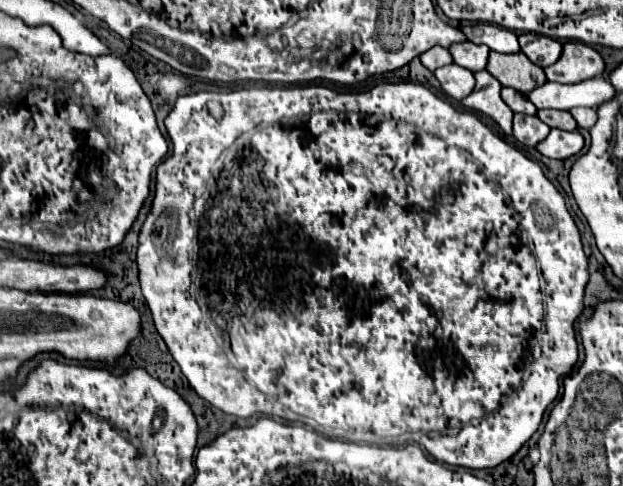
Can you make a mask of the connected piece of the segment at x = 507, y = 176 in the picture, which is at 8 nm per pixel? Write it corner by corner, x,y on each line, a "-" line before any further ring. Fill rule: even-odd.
400,81
400,82
399,82
399,84
391,84
391,82
383,82
383,84
377,84
377,86
375,86
375,88
371,88
371,90
367,90
367,92
337,92
337,90
331,90
331,88
327,88
327,86
295,86
295,88
271,88
271,86
265,86
265,88
241,88
241,90
233,90
233,92
225,92
225,94
221,94
221,92
219,92
219,94
215,94
215,92
199,92
199,94
191,94
191,96
181,96
181,98
179,98
179,100
177,100
177,102
175,102
175,108
173,108
173,110
171,110
171,112
169,112
169,116
167,116
167,118
165,118
165,126
167,126
167,132
169,132
169,136
171,136
171,142
173,142
173,156
171,156
171,158
167,158
167,160
165,160
165,162
163,162
163,164
161,164
161,166
159,166
159,168
157,168
157,190
155,190
155,200
153,200
153,206
151,206
151,214
149,214
149,216
147,216
147,220
145,220
145,224
143,224
143,228
141,228
141,234
139,234
139,250
137,250
137,253
136,253
136,263
137,263
137,268
139,268
139,284
141,284
141,292
143,292
143,296
145,296
145,302
147,302
147,306
149,306
149,310
151,310
151,316
153,316
153,324
155,324
155,328
157,328
157,332
159,332
159,336
161,336
161,338
163,338
163,340
165,340
165,344
167,344
167,348
169,348
169,352
171,352
171,356
173,356
173,358
175,358
175,362
177,362
177,364
179,364
179,368
181,368
181,372
183,372
183,376
185,376
185,378
187,378
187,380
189,380
189,384
191,384
191,388
193,388
193,390
195,390
195,392
197,392
197,394
199,394
199,396
201,396
201,398
203,398
203,400
205,400
205,402
209,402
209,404
211,404
211,406
215,406
215,408
219,408
219,410
221,410
221,412
225,412
225,414
231,414
231,416
237,416
237,418
251,418
251,416
253,416
253,414
267,414
267,416
279,416
279,418
283,418
283,420
278,420
278,419
275,419
275,418
273,418
273,420
277,420
277,422
283,422
283,424
295,424
295,426
305,426
305,428
311,428
311,430
317,430
317,432
319,432
319,434
323,434
323,436
329,436
329,438
339,438
339,440
341,440
341,442
342,442
342,441
343,441
343,442
345,442
345,444
347,444
347,448
345,448
345,450
343,450
343,454
345,454
345,458
357,458
357,444
359,444
359,446
363,446
363,460
365,460
365,462
367,462
367,464
369,464
369,460
375,460
375,458
379,458
379,456
377,456
377,454
379,454
379,450
389,450
389,448
400,448
400,447
401,447
401,446
402,446
402,444
405,444
405,442
407,442
407,443
406,443
406,444
405,444
405,445
403,445
403,447
404,447
404,446
406,446
406,445
407,445
407,444
415,444
415,445
416,445
416,446
419,446
419,448
421,448
421,447
420,447
420,446
423,446
423,448
425,448
425,450
427,450
427,452
429,452
429,454
431,454
431,456
433,456
433,458
435,458
435,460
437,460
437,462
445,462
445,464
449,464
449,466
459,466
459,468
469,468
469,470
483,470
483,468
495,468
495,466
497,466
497,464
501,464
501,462
505,462
505,460
509,460
509,458
511,458
511,456
515,456
515,454
517,454
517,452
519,452
519,448
521,448
521,446
523,446
523,444
525,444
525,442
527,442
527,440
529,440
529,438
531,438
531,436
533,436
533,434
535,434
535,432
537,432
537,428
539,428
539,424
541,424
541,420
543,420
543,414
545,414
545,410
547,410
547,406
549,406
549,404
551,404
551,402
553,402
553,400
555,400
555,398
557,398
557,394
559,394
559,378
563,378
563,376
565,376
565,374
569,374
569,372
571,372
571,370
573,370
573,366
575,366
575,362
577,362
577,360
579,360
579,350
577,350
577,338
575,338
575,320
577,320
577,318
579,318
579,316
581,316
581,314
583,314
583,296
585,296
585,286
587,286
587,282
589,282
589,268
587,268
587,256
585,256
585,252
583,252
583,246
581,246
581,236
579,236
579,230
577,230
577,226
575,226
575,220
573,220
573,218
571,218
571,214
569,214
569,212
567,212
567,206
565,206
565,200
563,200
563,196
561,196
561,194
559,194
559,192
557,192
557,188
555,188
555,186
553,186
553,184
551,184
551,182
549,182
549,180
547,180
547,178
545,178
545,174
543,174
543,170
541,170
541,166
539,166
539,164
538,164
538,163
537,163
537,162
535,162
535,161
533,161
533,160
531,160
531,159
529,159
529,158
527,158
527,156
526,156
526,155
525,155
525,154
524,154
524,153
523,153
523,152
522,152
522,151
520,151
520,150
519,150
519,149
518,149
518,148
516,148
516,147
514,147
514,146
512,146
512,145
511,145
511,144
509,144
509,143
507,143
507,142
505,142
505,140
504,140
504,139
503,139
503,138
502,138
502,137
500,137
500,136
499,136
499,135
497,135
497,134
496,134
496,133
495,133
495,132
493,132
493,130
492,130
492,129
491,129
491,128
489,128
489,127
488,127
488,126
487,126
487,125
485,125
485,124
483,124
483,122
481,122
481,120
480,120
480,119
479,119
479,118
478,118
478,117
477,117
477,115
476,115
476,114
475,114
475,113
473,113
473,112
471,112
471,111
465,111
465,110
463,110
463,109
460,109
460,108
456,108
456,107
455,107
455,106
453,106
453,105
452,105
452,104
451,104
451,103
449,103
449,102
448,102
448,101
446,101
446,100
443,100
443,99
441,99
441,98
440,98
440,97
438,97
438,96
435,96
435,94
433,94
433,92
431,92
431,90
427,90
427,88
425,88
425,86
421,86
421,84
413,84
413,82
407,82
407,81
-
167,224
177,224
177,236
175,236
175,238
173,238
173,240
169,240
169,238
167,238

